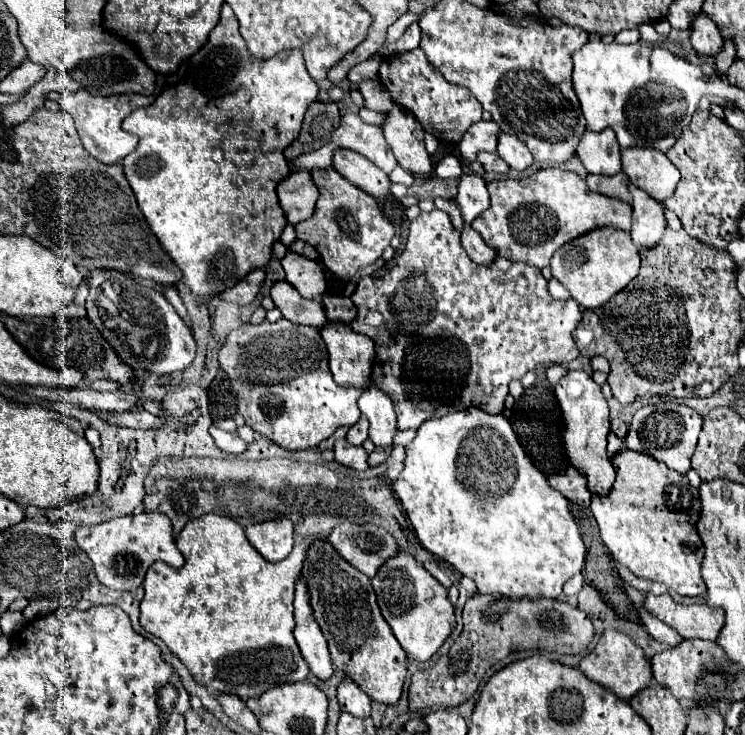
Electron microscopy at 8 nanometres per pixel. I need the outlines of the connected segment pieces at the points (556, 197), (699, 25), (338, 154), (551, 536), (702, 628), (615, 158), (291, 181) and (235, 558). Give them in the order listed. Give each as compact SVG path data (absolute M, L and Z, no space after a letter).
M542 168L534 176L528 178L508 178L508 180L494 180L488 182L490 192L490 208L480 214L474 220L474 230L484 238L484 242L498 252L498 256L512 260L512 262L524 262L536 268L546 268L550 264L552 254L566 242L602 226L614 226L620 230L630 230L630 218L632 208L620 200L602 196L598 192L592 192L586 186L586 180L582 180L576 172L560 170L560 168Z
M700 14L692 24L690 24L690 44L696 52L714 56L722 48L722 36L720 30L704 16Z
M348 148L336 150L332 156L332 166L352 184L356 184L360 190L368 192L374 198L386 196L388 188L390 188L390 178L376 168L368 158L364 158L362 154L356 154Z
M466 408L454 414L448 414L444 418L430 418L426 420L418 432L416 438L406 446L406 460L404 460L404 470L400 472L398 480L394 482L394 492L402 502L402 508L408 516L408 520L414 526L414 532L420 540L420 544L432 552L434 556L440 556L442 560L446 560L448 564L452 564L462 576L468 576L476 582L478 592L480 594L502 594L508 598L558 598L562 594L562 586L566 580L570 580L572 576L580 574L584 568L584 542L580 538L578 526L574 516L570 514L568 508L568 500L552 490L546 482L546 476L532 464L530 456L526 454L526 450L522 448L522 444L518 442L508 418L504 414L488 414L482 412L482 408Z
M646 594L644 608L672 626L682 638L702 638L716 640L724 626L722 608L712 608L708 604L692 604L684 606L670 598L670 594Z
M610 128L602 132L586 130L576 148L576 154L590 174L612 176L622 170L620 144L614 136L614 130Z
M292 170L286 180L278 184L278 200L290 224L298 224L314 214L318 188L308 170Z
M204 514L198 520L192 520L190 524L186 524L186 528L182 528L182 532L176 538L176 546L178 546L178 550L182 552L182 556L186 560L186 564L182 568L170 568L167 565L152 565L148 568L146 578L144 578L144 592L146 594L144 594L144 600L140 602L140 624L142 624L142 628L146 632L150 632L152 636L160 638L182 660L182 664L192 672L194 680L198 684L206 686L208 692L212 692L212 694L226 692L226 694L236 694L242 700L248 700L248 698L260 696L262 692L266 692L266 690L270 690L274 686L282 686L282 684L288 684L288 682L302 682L308 676L310 670L308 670L308 666L306 666L306 662L304 662L304 658L302 658L302 654L298 650L298 644L294 640L294 634L292 634L294 632L294 606L292 606L292 602L294 602L296 578L298 578L298 572L300 572L304 561L304 550L307 550L313 541L321 538L322 536L319 534L306 536L294 546L286 560L272 564L272 562L264 560L258 554L258 550L254 550L254 546L248 542L248 538L244 534L244 528L238 522L234 522L234 520L226 518L226 516L218 516L218 514Z

